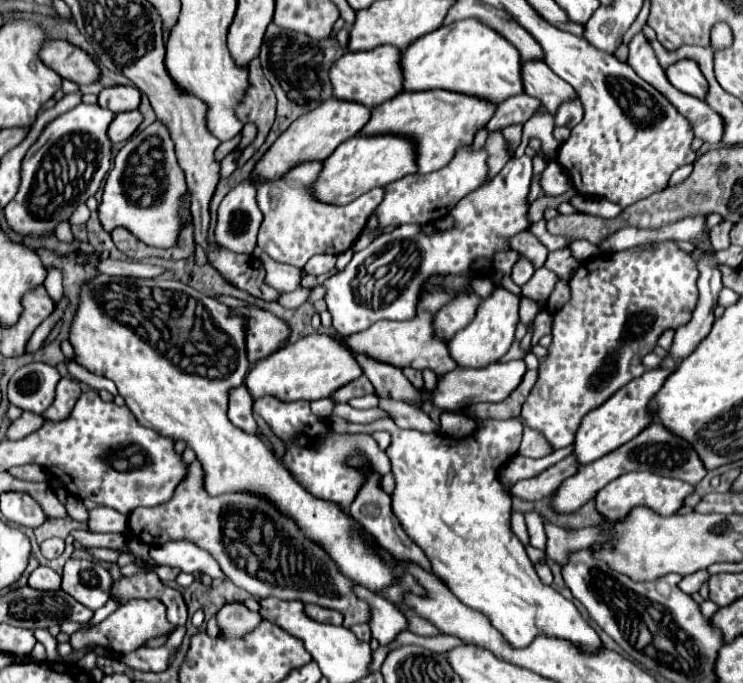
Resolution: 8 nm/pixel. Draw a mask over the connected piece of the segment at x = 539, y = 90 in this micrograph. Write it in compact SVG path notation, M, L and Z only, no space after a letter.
M543 60L523 62L523 88L529 96L541 100L551 114L555 114L557 106L569 98L575 98L573 86L569 86L563 78L553 74L553 70Z

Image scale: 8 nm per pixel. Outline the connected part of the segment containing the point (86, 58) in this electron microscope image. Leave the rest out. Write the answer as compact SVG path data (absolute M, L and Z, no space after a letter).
M47 40L39 56L49 68L61 74L61 78L79 86L93 84L101 78L101 68L97 66L95 58L65 40Z

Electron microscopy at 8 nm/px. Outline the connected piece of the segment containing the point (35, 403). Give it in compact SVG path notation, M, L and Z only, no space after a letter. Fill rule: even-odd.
M45 362L25 364L9 380L9 402L21 410L43 414L55 398L55 386L59 378L61 376L57 368Z

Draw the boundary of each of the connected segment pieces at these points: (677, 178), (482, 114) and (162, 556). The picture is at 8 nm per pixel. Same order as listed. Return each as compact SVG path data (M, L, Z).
M691 164L677 168L677 170L673 172L671 180L669 180L669 186L679 186L683 180L687 180L687 178L689 178L689 174L691 174L691 172L693 172L693 166L691 166Z
M429 90L429 92L401 92L395 98L375 106L371 110L369 122L359 132L361 136L381 136L381 134L393 134L403 136L415 144L417 152L417 172L429 174L433 170L439 170L453 158L453 150L457 146L465 146L473 142L475 132L489 122L493 116L495 106L473 98L463 96L457 92L447 90Z
M181 540L181 542L167 542L167 544L157 544L150 546L149 554L157 564L163 566L177 566L183 572L195 572L201 570L205 574L209 574L211 578L217 580L225 580L223 570L219 568L219 564L211 558L209 552L197 548L195 544Z

